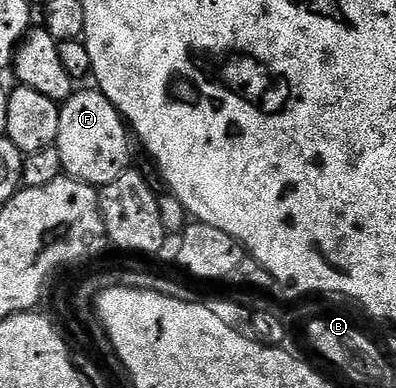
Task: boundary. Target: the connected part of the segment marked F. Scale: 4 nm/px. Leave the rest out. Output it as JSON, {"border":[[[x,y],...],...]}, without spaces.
{"border":[[[98,88],[76,89],[59,108],[61,128],[54,146],[61,152],[64,175],[87,182],[96,188],[113,184],[117,176],[132,165],[132,135],[123,115]]]}

